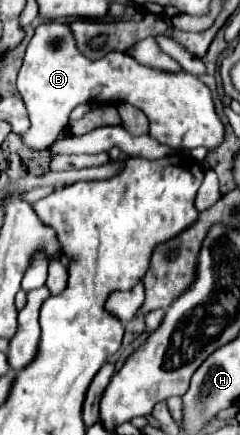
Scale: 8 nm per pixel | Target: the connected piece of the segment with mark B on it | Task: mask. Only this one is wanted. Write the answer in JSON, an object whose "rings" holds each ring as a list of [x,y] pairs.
{"rings":[[[60,21],[36,27],[18,75],[18,91],[30,119],[30,127],[20,133],[20,141],[34,151],[50,147],[56,135],[66,129],[70,111],[88,101],[96,105],[130,103],[142,109],[150,121],[152,139],[174,151],[190,151],[194,147],[214,149],[224,139],[224,127],[214,111],[210,89],[196,75],[184,69],[174,73],[152,69],[124,51],[110,51],[100,59],[88,59],[78,51],[70,25]]]}

